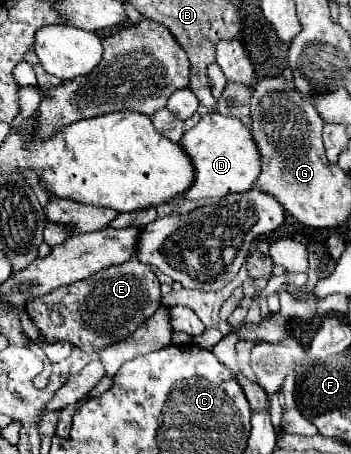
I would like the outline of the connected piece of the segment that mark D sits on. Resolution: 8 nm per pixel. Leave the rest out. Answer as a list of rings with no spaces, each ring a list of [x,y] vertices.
[[[219,112],[203,114],[199,124],[183,134],[181,144],[195,164],[195,182],[185,192],[189,200],[219,200],[233,192],[249,192],[261,172],[259,148],[251,136],[251,128],[233,116]]]

